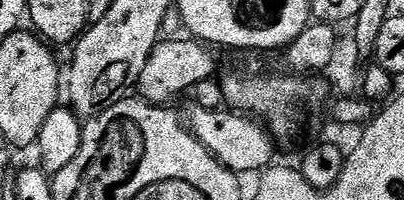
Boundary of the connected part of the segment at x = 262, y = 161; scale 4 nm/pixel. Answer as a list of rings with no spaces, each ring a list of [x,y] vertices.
[[[193,104],[186,113],[186,124],[200,142],[222,163],[228,170],[237,175],[244,173],[259,174],[273,164],[272,145],[273,138],[267,128],[257,118],[245,115],[239,111],[215,111],[203,109]]]

